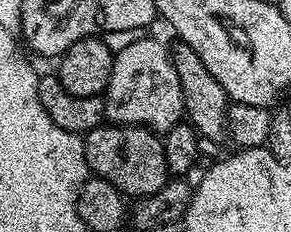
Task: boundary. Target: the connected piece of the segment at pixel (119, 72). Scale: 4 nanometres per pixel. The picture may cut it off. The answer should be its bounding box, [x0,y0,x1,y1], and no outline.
[103,35,185,131]

